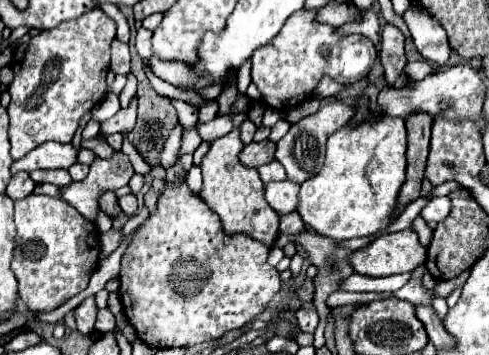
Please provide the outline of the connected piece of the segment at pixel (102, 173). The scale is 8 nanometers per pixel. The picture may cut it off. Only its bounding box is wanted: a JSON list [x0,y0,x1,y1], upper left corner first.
[61,152,133,224]

